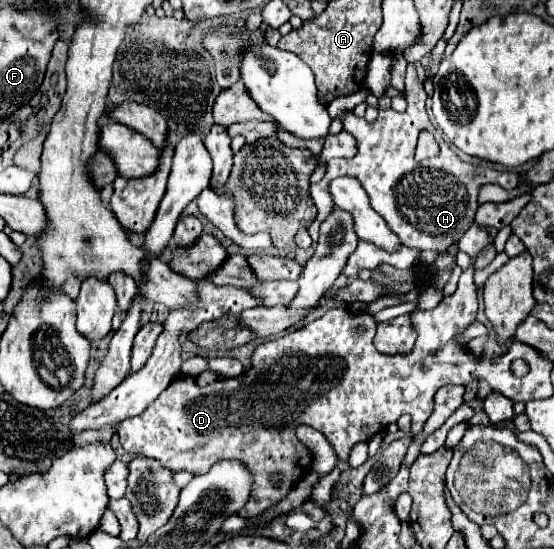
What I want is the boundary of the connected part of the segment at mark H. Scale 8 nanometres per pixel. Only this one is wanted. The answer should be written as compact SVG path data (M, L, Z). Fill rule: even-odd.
M407 65L403 95L407 101L407 109L403 113L395 113L393 109L379 111L379 117L375 119L375 123L367 123L365 119L353 113L339 115L343 129L357 139L357 155L353 159L331 159L327 165L325 177L319 183L311 185L311 199L317 207L317 217L309 227L309 235L313 241L317 241L319 225L333 209L333 199L327 185L337 175L355 177L361 183L361 187L365 187L371 207L385 219L387 227L401 239L405 247L411 247L417 251L425 251L425 249L447 251L449 245L457 243L461 235L475 221L475 213L479 209L477 195L483 185L495 183L507 191L517 187L519 183L517 173L513 171L501 173L491 167L481 167L481 165L477 167L473 163L465 163L455 155L451 145L443 141L441 131L435 129L429 121L429 115L425 109L427 93L423 89L423 83L417 77L415 65ZM423 129L435 135L441 147L441 153L435 159L417 163L413 155L415 155L417 135Z

